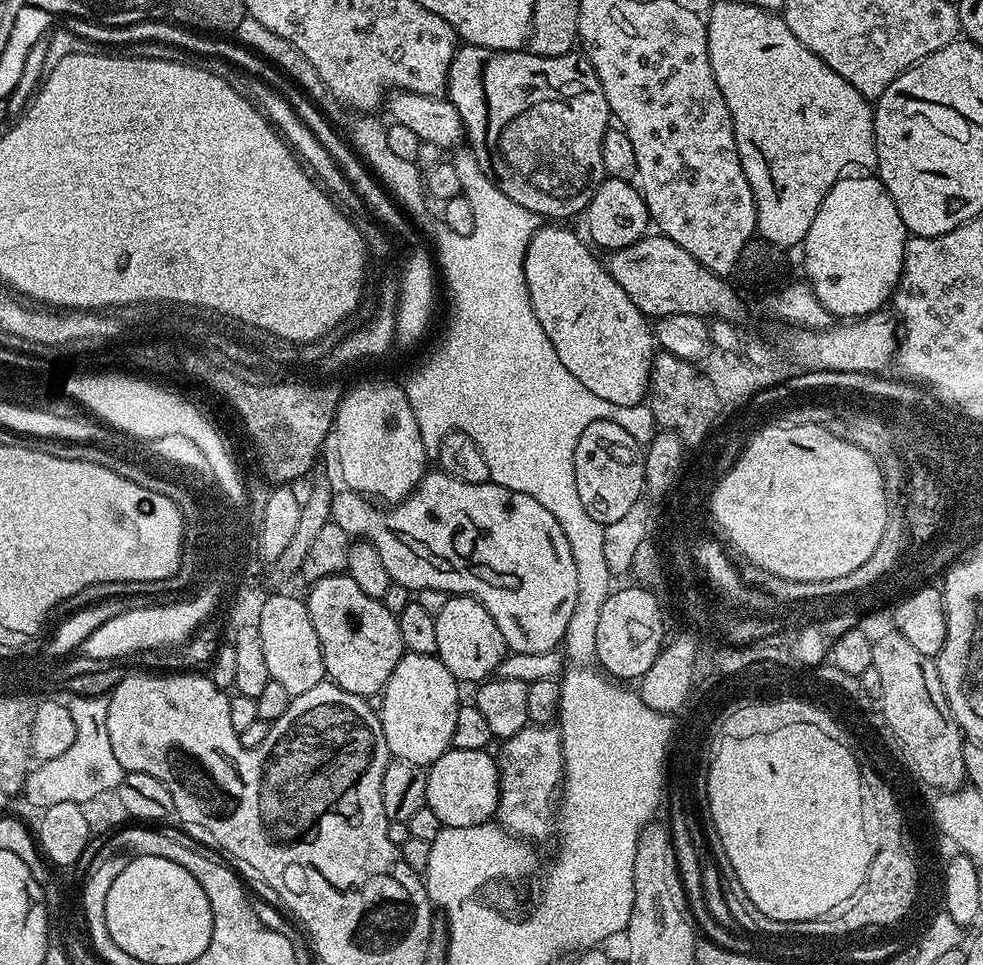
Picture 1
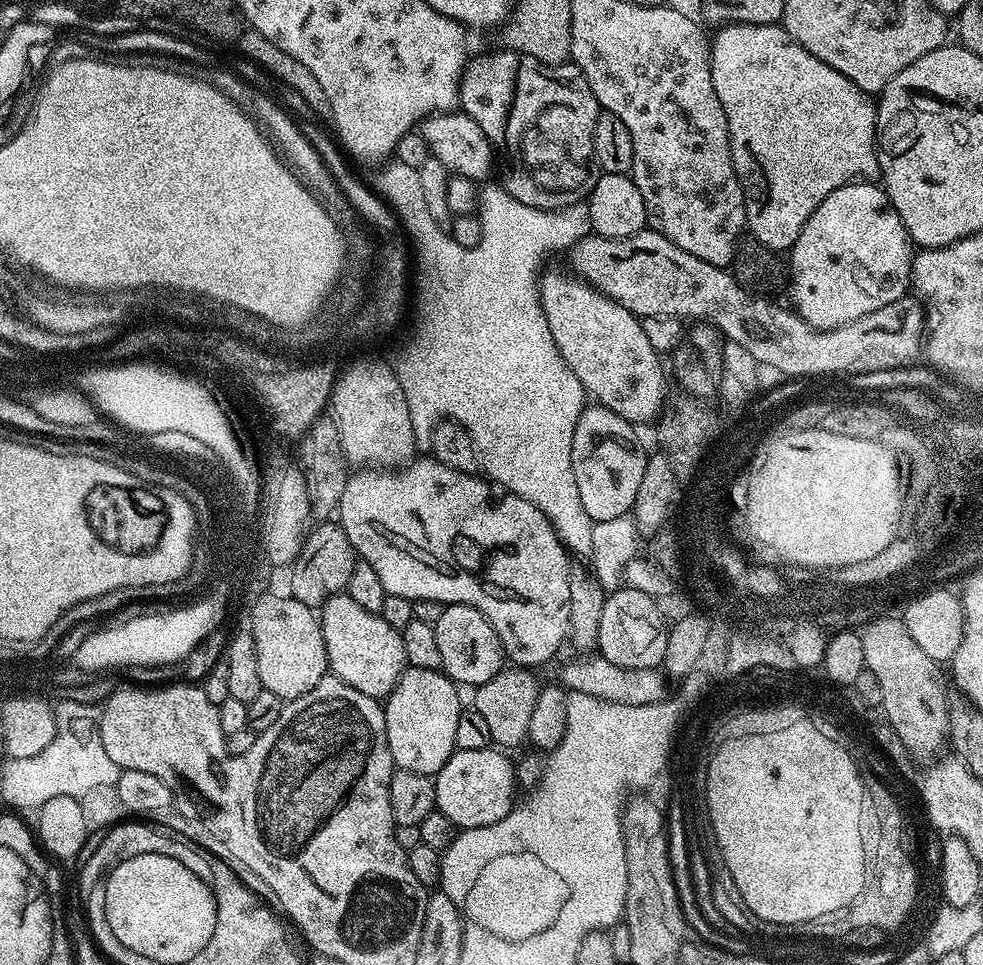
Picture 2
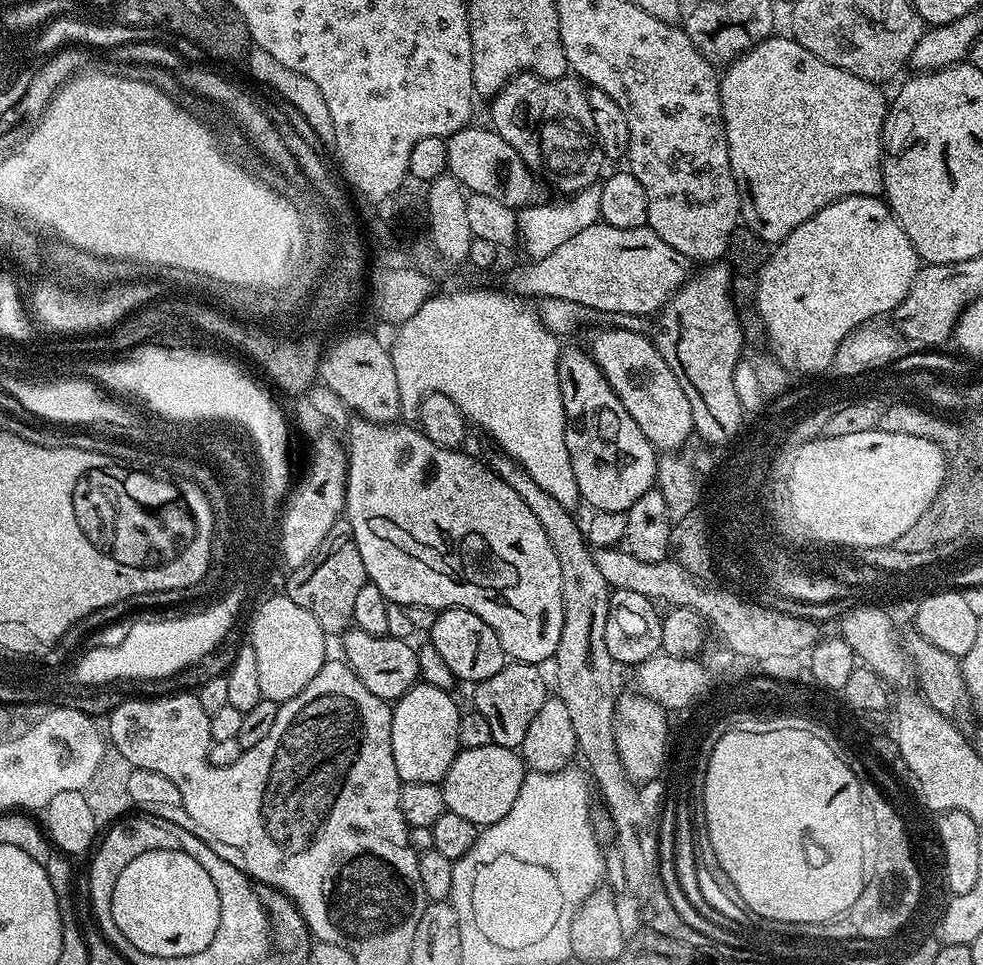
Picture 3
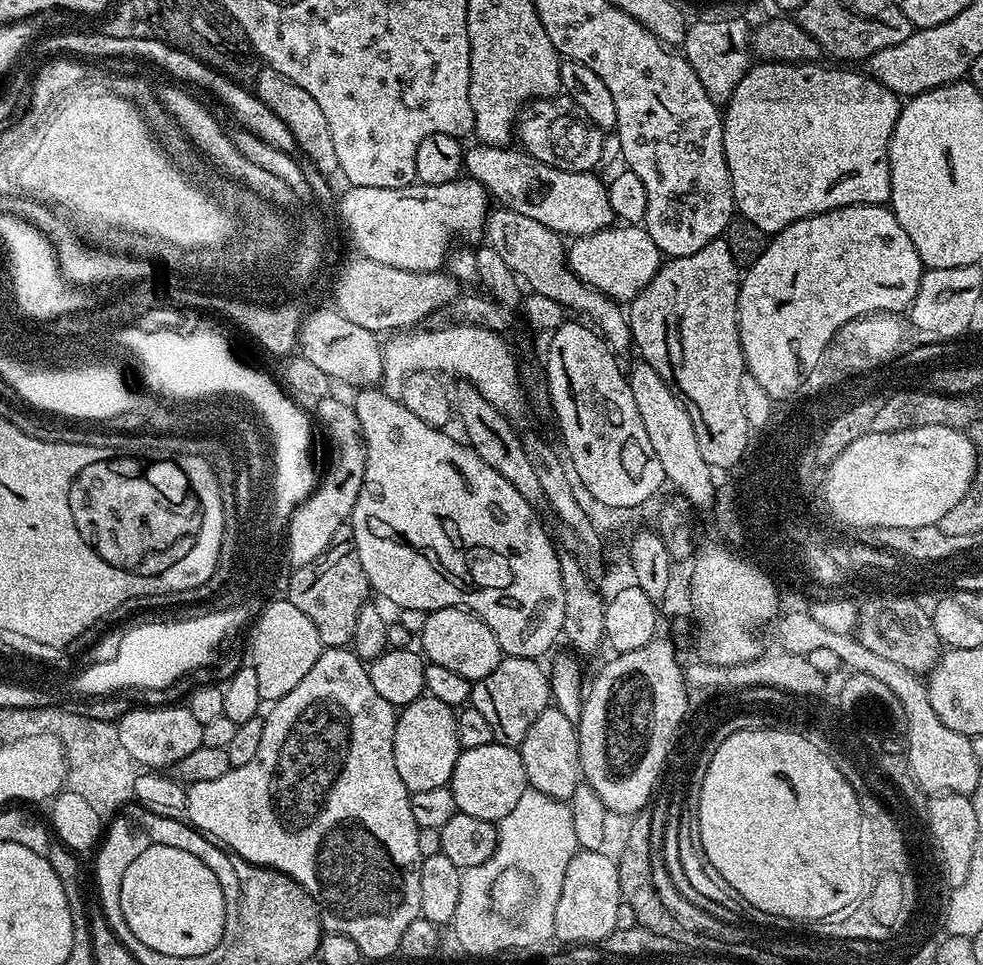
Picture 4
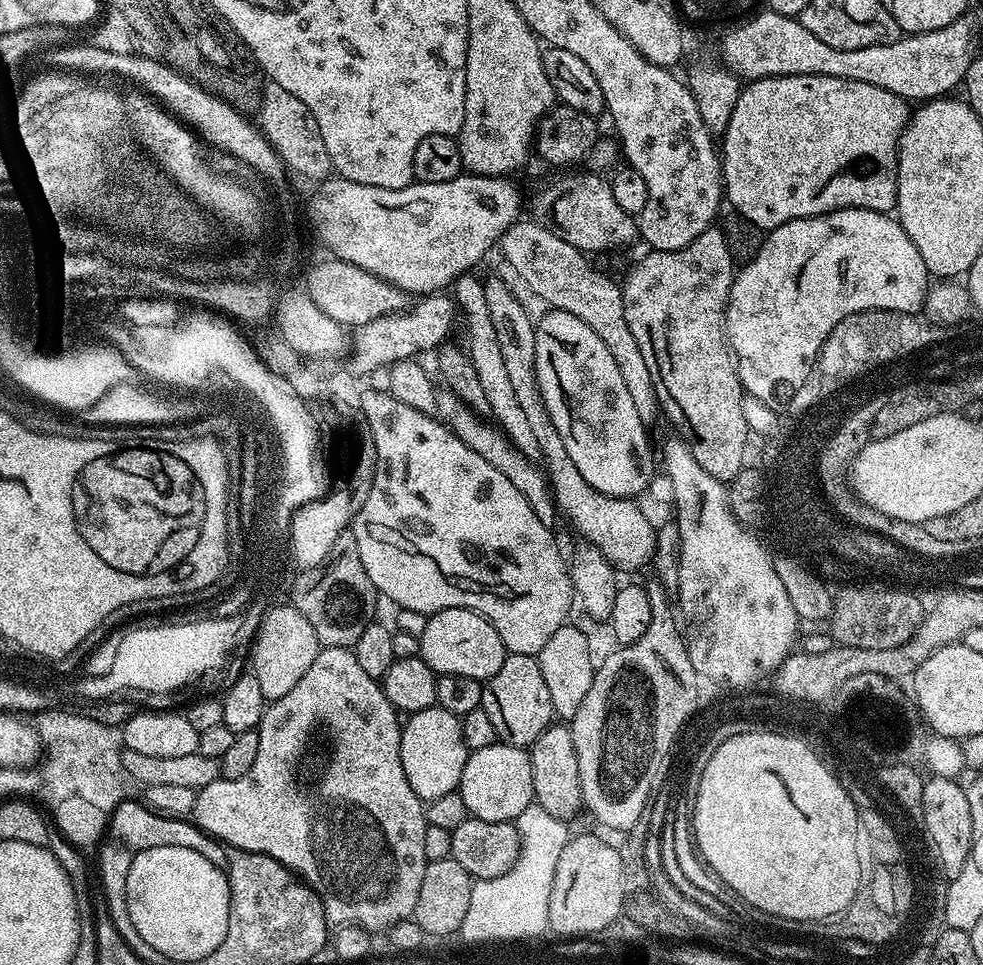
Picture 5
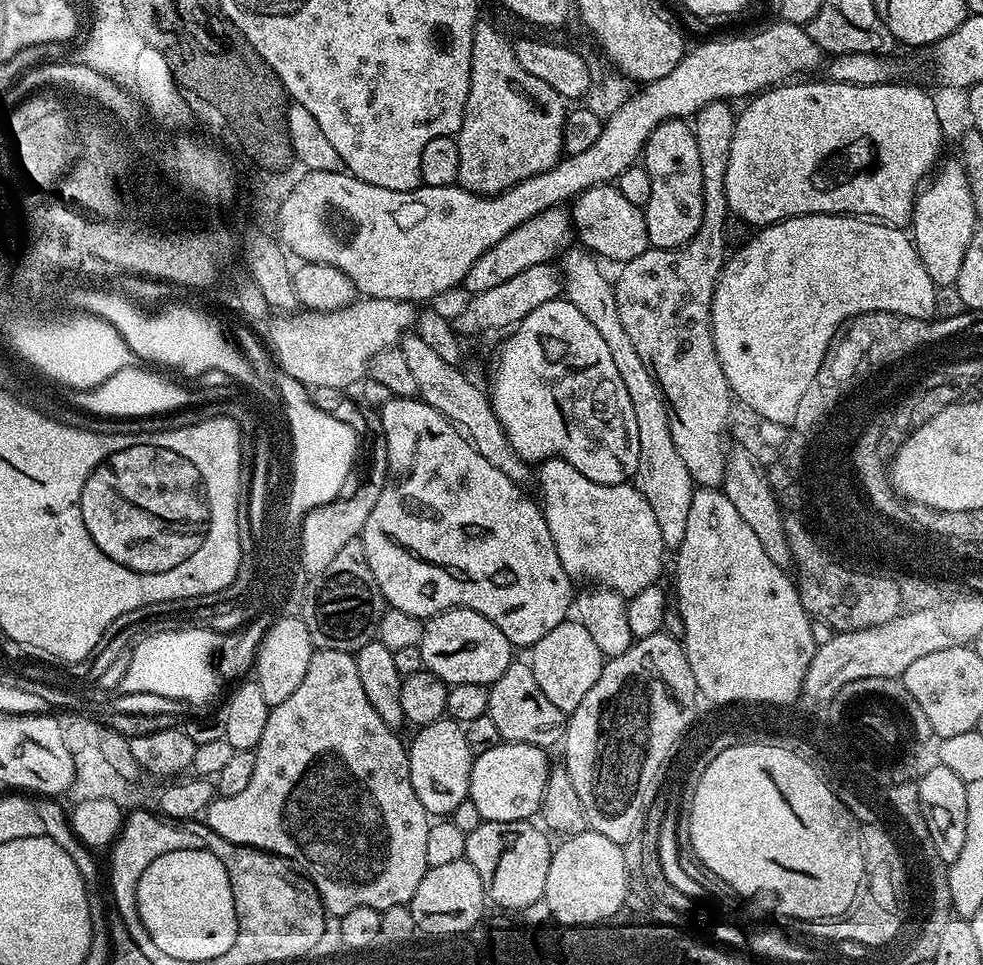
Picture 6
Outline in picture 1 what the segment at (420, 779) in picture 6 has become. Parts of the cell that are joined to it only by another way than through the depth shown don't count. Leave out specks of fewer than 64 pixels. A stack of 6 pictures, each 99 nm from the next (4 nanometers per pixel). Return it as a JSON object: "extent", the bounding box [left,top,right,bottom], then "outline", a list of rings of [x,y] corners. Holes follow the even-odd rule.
{"extent":[378,651,462,766],"outline":[[[405,651],[398,666],[394,666],[394,670],[386,682],[382,693],[384,701],[378,704],[380,725],[386,734],[386,746],[389,753],[398,760],[414,762],[421,766],[431,766],[442,753],[447,752],[452,747],[454,722],[458,718],[458,710],[462,703],[460,688],[461,685],[454,678],[454,674],[450,674],[450,670],[446,670],[446,666],[442,666],[439,656],[426,656]]]}

